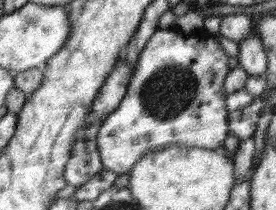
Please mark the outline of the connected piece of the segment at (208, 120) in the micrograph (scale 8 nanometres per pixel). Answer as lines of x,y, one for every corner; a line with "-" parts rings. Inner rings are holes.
158,29
154,35
147,41
145,49
141,51
139,55
138,67
134,70
131,80
131,91
126,91
124,98
119,103
119,109
114,112
110,117
102,121
99,126
99,131
96,135
96,144
98,147
99,155
101,156
102,164
105,170
114,171
115,174
129,174
132,167
139,162
142,157
150,152
159,151
169,146
187,146
190,148
205,148
215,150
227,137
227,100
226,93
224,92
223,85
225,85
225,79
229,75
229,67
227,67
227,54
223,52
221,43
213,39
213,37
207,37
207,39
199,39
195,37
195,34
189,34
189,37
185,37
185,33
181,33
181,30

